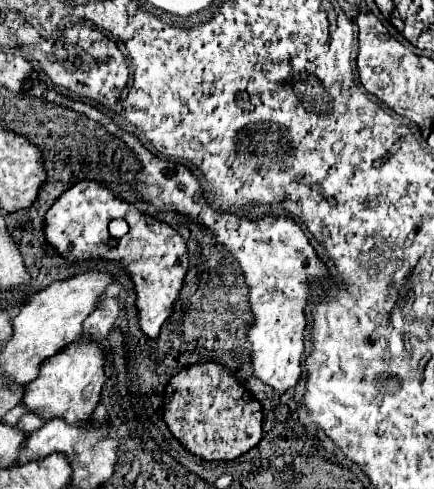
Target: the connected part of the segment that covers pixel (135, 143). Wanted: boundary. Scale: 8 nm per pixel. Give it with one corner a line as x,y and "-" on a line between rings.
55,90
47,91
45,100
80,112
95,122
104,124
104,128
110,134
126,140
128,148
134,150
134,154
140,158
144,166
142,176
138,176
138,180
142,180
144,184
158,186
164,192
164,208
184,212
198,224
208,226
220,238
220,242
230,248
234,258
238,258
246,282
250,286
250,306
254,312
254,324
250,326
254,374
256,378
276,388
278,392
292,388
302,374
300,360
304,352
304,330
306,330
304,310
308,304
310,284
322,278
330,278
326,264
320,260
302,228
290,216
264,214
260,218
248,218
242,214
212,208
212,204
206,202
206,198
200,194
198,178
186,166
174,164
170,160
160,160
158,156
154,156
150,150
144,148
138,134
120,130
107,114
86,103
72,101
56,93
58,92

